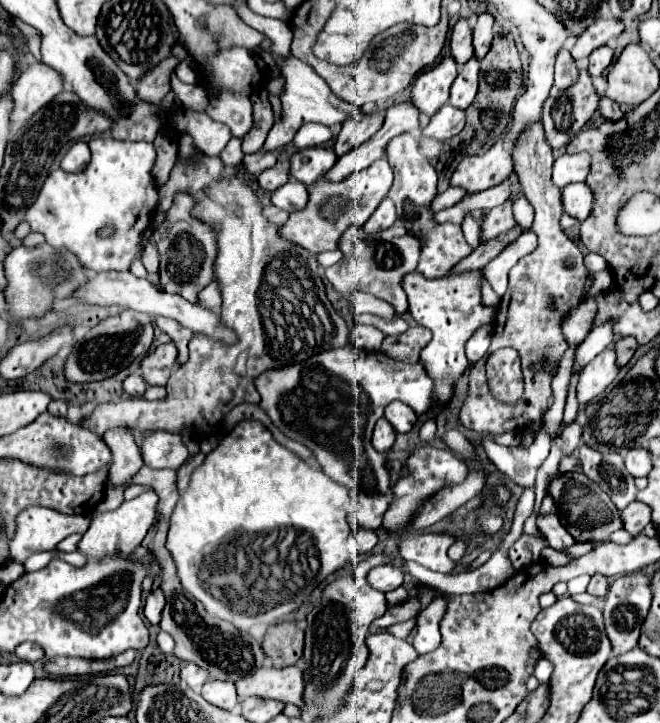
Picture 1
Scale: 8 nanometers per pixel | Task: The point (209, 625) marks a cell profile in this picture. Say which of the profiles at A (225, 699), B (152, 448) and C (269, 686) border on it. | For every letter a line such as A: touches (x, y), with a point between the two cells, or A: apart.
A: touches (222, 680)
B: touches (159, 468)
C: touches (248, 673)

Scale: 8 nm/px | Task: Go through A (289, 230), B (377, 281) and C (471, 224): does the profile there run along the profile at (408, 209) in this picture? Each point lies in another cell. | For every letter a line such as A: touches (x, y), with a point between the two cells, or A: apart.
A: touches (392, 174)
B: touches (414, 238)
C: touches (465, 238)

